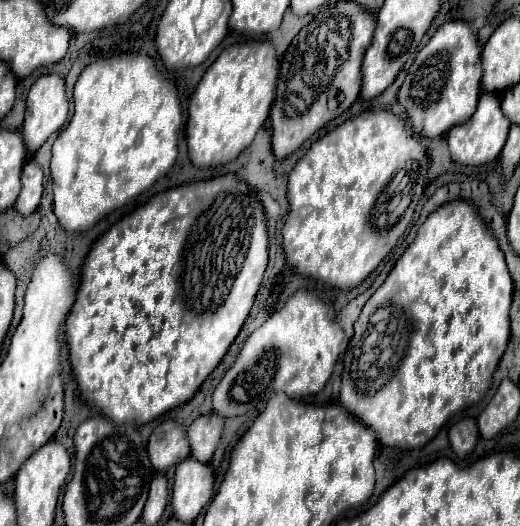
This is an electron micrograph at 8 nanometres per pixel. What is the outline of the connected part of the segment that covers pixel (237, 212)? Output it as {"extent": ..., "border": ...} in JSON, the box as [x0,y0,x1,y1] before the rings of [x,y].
{"extent":[65,174,267,424],"border":[[[235,174],[217,176],[213,180],[191,182],[191,184],[183,184],[173,190],[161,192],[161,194],[151,197],[148,202],[138,206],[132,213],[123,216],[93,244],[91,252],[87,254],[83,268],[81,268],[83,274],[81,274],[81,284],[77,290],[77,300],[65,322],[69,360],[71,360],[73,376],[77,380],[81,402],[93,404],[109,420],[113,420],[117,424],[135,422],[135,420],[137,420],[137,424],[147,424],[147,422],[159,418],[161,414],[189,402],[195,396],[195,392],[199,390],[199,386],[205,382],[205,378],[217,368],[217,364],[225,356],[227,348],[237,338],[237,334],[253,306],[265,266],[267,266],[267,230],[265,230],[263,206],[257,198],[257,192],[251,190]]]}

